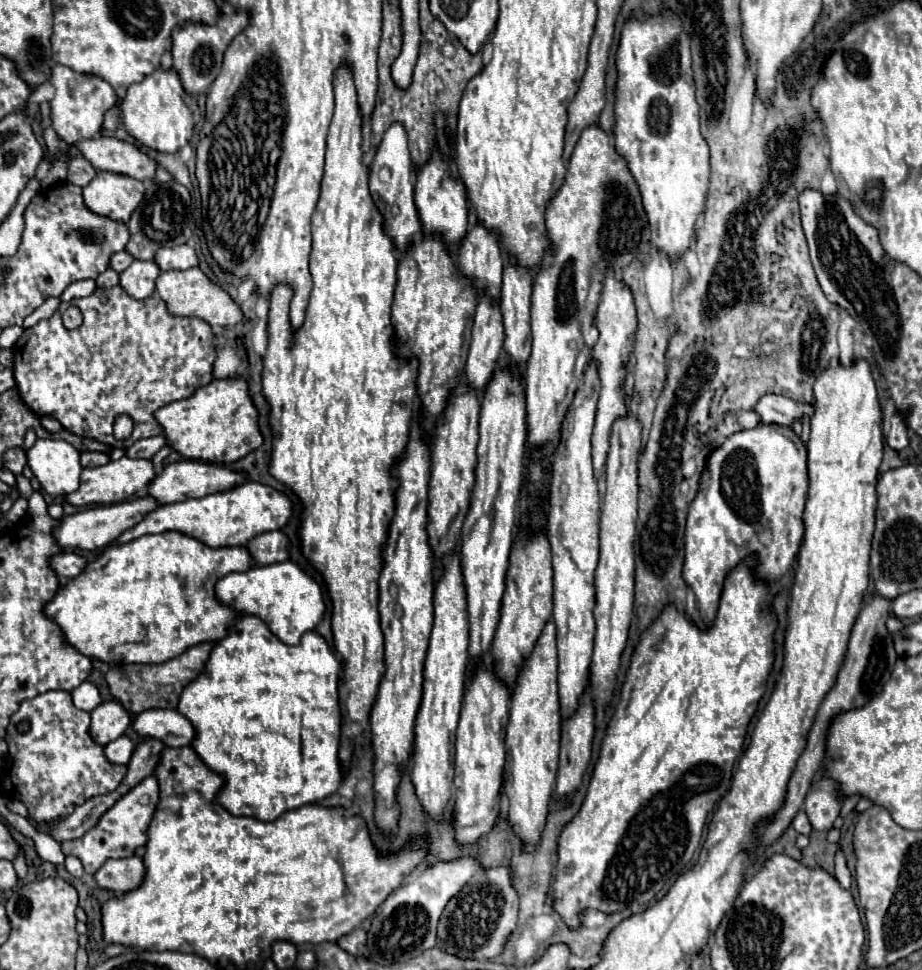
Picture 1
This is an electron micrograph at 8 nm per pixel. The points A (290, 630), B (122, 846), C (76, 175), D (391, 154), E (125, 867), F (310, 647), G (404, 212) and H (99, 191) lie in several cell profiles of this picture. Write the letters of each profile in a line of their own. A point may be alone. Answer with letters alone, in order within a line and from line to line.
A
B
C
D G
E
F
H

